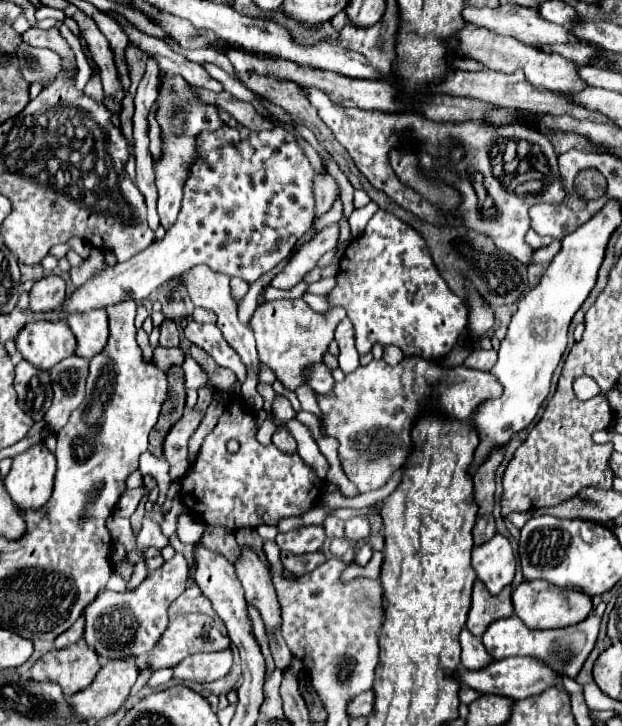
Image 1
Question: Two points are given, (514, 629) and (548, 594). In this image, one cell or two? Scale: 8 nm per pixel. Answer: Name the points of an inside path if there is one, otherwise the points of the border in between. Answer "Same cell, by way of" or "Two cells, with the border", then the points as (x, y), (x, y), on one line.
Two cells, with the border (514, 614), (529, 629), (545, 630), (576, 625), (593, 612)

